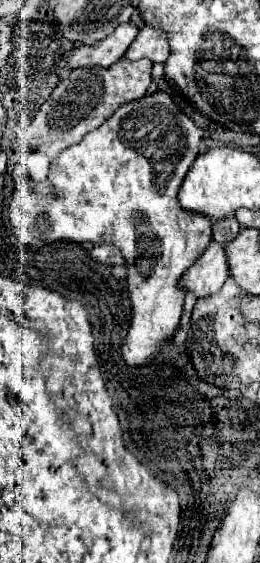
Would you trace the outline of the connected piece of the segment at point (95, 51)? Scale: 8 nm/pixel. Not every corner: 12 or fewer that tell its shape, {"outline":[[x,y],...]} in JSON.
{"outline":[[121,24],[95,46],[77,46],[67,70],[109,68],[135,40],[137,26]]}

